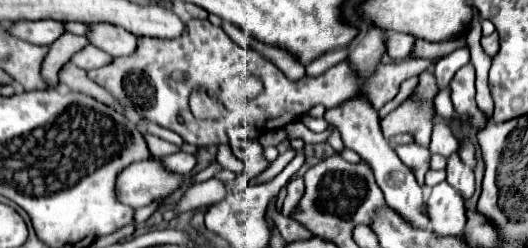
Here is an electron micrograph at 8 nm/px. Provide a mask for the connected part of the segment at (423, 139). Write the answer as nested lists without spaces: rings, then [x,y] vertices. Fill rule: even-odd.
[[[426,70],[418,76],[418,86],[414,92],[386,118],[380,120],[380,128],[384,138],[392,138],[396,134],[410,134],[414,144],[428,146],[430,132],[434,126],[434,98],[438,94],[438,84],[432,70]]]

